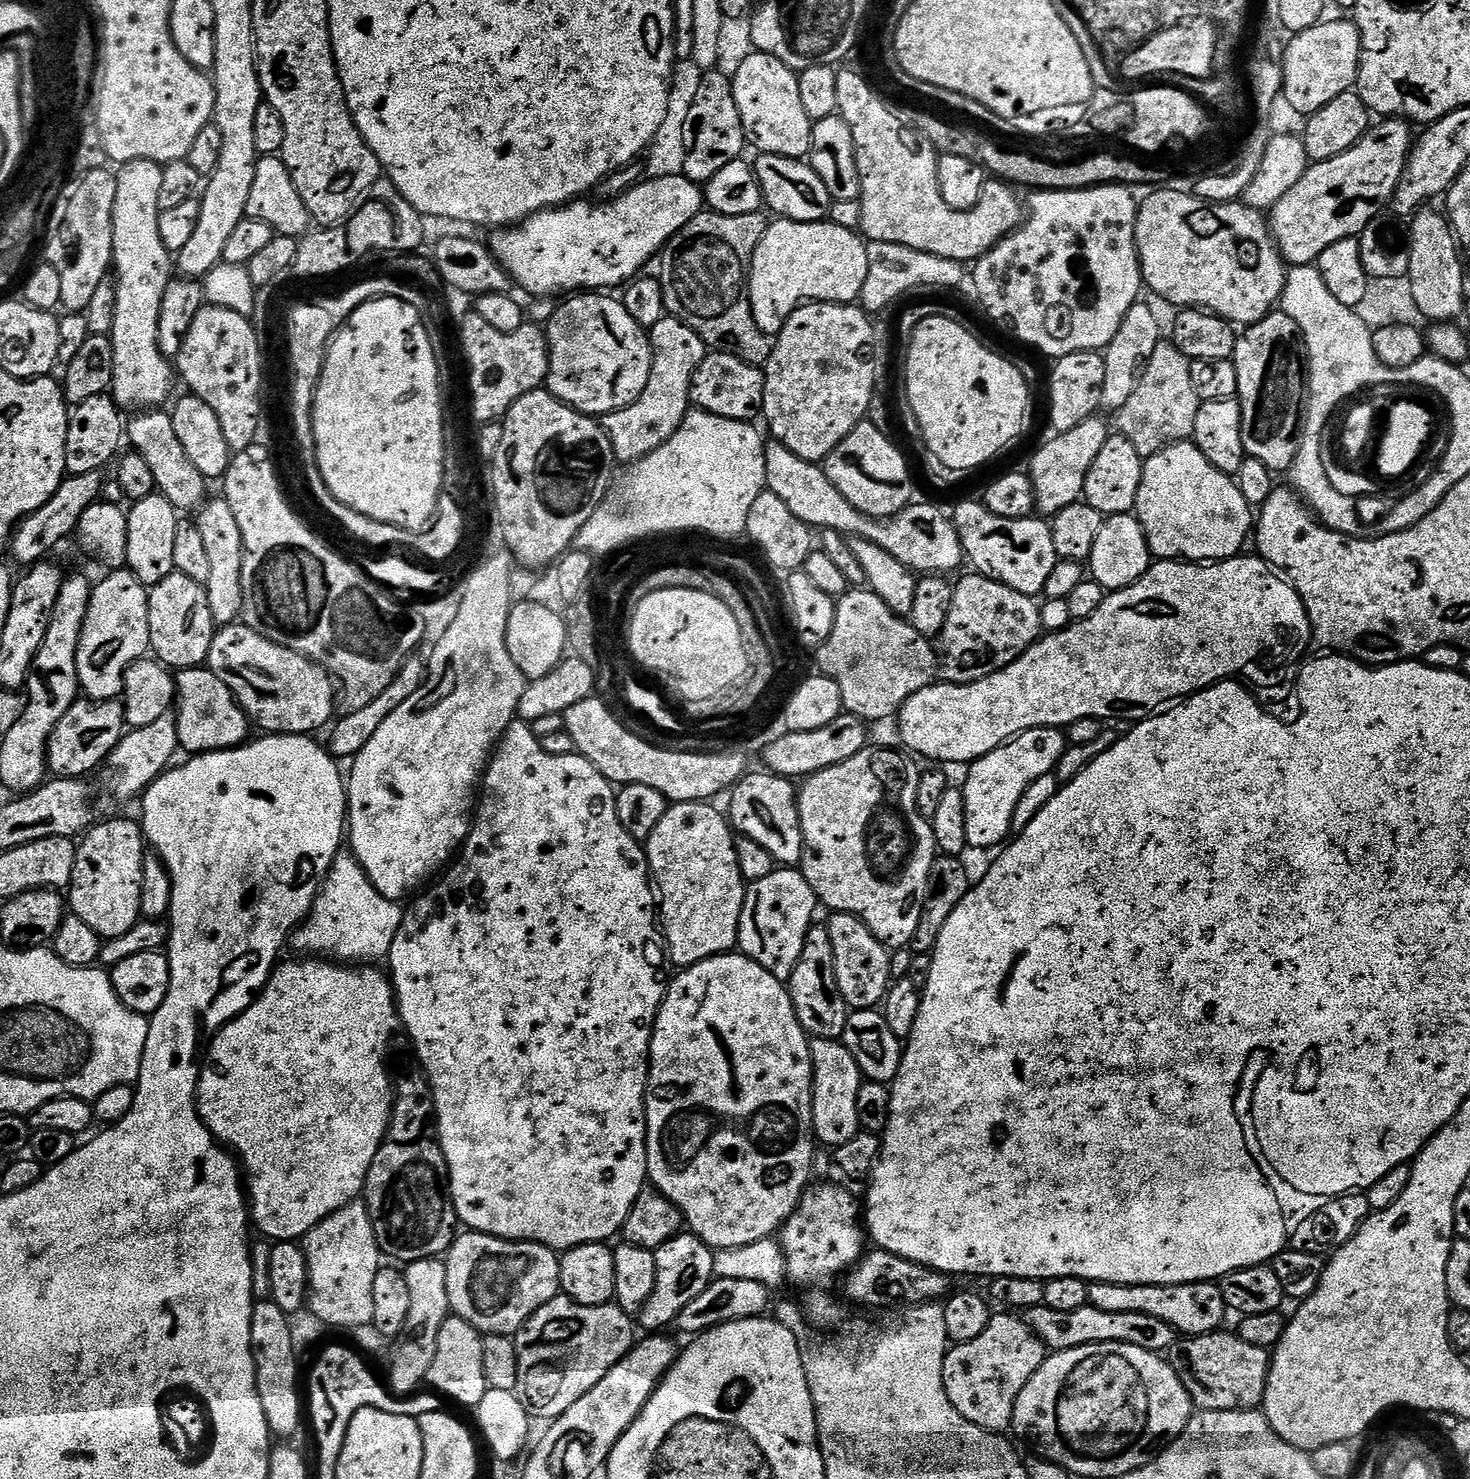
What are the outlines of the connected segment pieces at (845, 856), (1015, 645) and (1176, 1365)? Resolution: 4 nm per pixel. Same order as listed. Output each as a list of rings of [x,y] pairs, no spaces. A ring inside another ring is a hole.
[[[866,746],[854,758],[842,762],[838,766],[830,766],[821,772],[815,772],[807,777],[799,785],[796,797],[796,808],[800,812],[800,830],[804,835],[804,858],[802,861],[802,871],[806,882],[816,891],[816,899],[821,905],[824,904],[833,913],[848,912],[851,916],[856,916],[864,922],[866,927],[882,942],[889,950],[907,949],[914,938],[914,930],[918,930],[918,918],[922,914],[922,904],[928,897],[930,891],[930,870],[934,866],[938,849],[936,839],[932,833],[932,825],[921,814],[918,809],[918,786],[920,785],[921,773],[915,772],[902,757],[896,752],[891,752],[888,748],[872,748]]]
[[[971,575],[955,581],[944,631],[938,637],[938,672],[949,684],[978,682],[990,674],[1000,672],[1006,666],[1010,666],[1010,662],[1019,658],[1031,644],[1035,644],[1042,635],[1040,604],[1033,597],[1018,594],[1005,584],[990,580],[987,576]]]
[[[1217,1330],[1205,1336],[1177,1339],[1166,1359],[1186,1386],[1193,1405],[1205,1412],[1256,1410],[1263,1405],[1268,1381],[1269,1349],[1250,1346],[1235,1331]]]

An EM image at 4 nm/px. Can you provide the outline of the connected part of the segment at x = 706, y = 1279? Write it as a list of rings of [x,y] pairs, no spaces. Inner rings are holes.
[[[683,1235],[675,1236],[673,1240],[667,1240],[661,1248],[655,1249],[656,1254],[656,1277],[654,1278],[654,1294],[646,1302],[646,1306],[638,1314],[638,1324],[645,1333],[656,1334],[664,1327],[675,1325],[678,1314],[710,1286],[716,1271],[714,1270],[714,1258],[716,1252],[707,1244],[697,1243],[693,1252],[684,1252]]]

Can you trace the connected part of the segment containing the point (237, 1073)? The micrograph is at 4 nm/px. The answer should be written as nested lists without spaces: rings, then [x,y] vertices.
[[[292,960],[289,964],[283,964],[273,971],[267,986],[256,997],[256,1001],[241,1016],[225,1024],[207,1045],[200,1069],[200,1080],[196,1084],[196,1107],[201,1122],[212,1131],[212,1135],[221,1145],[235,1153],[242,1165],[242,1172],[246,1177],[250,1220],[255,1231],[257,1228],[265,1236],[261,1237],[268,1242],[300,1242],[311,1228],[318,1226],[318,1222],[322,1222],[342,1206],[352,1203],[364,1191],[374,1154],[378,1154],[382,1146],[392,1117],[394,1080],[393,1077],[388,1077],[388,1068],[384,1063],[388,1060],[388,1043],[391,1042],[396,1028],[398,1032],[401,1022],[396,1011],[396,993],[392,990],[392,981],[383,971],[380,973],[376,966],[343,968],[340,964],[327,964],[324,960]]]

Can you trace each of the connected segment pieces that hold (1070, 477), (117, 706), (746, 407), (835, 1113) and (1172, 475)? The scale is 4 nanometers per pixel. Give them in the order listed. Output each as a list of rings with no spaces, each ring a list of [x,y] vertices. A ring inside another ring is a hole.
[[[1093,418],[1082,422],[1074,430],[1053,435],[1053,440],[1046,441],[1037,450],[1036,457],[1032,460],[1032,472],[1030,471],[1037,513],[1051,518],[1083,497],[1086,474],[1090,474],[1090,466],[1094,466],[1094,458],[1098,458],[1102,446],[1106,446],[1109,435],[1110,429],[1100,418]]]
[[[77,699],[76,704],[62,714],[48,739],[48,772],[56,778],[87,777],[87,772],[94,771],[99,764],[107,761],[108,755],[125,735],[124,705],[119,699]]]
[[[713,351],[705,355],[698,370],[694,370],[690,404],[693,409],[709,412],[718,418],[755,421],[764,411],[764,373],[757,365],[747,364],[729,352]]]
[[[813,1039],[811,1046],[812,1131],[821,1145],[829,1144],[829,1149],[834,1150],[862,1131],[858,1122],[858,1090],[862,1083],[860,1067],[840,1040]]]
[[[1191,439],[1169,444],[1161,452],[1144,460],[1142,486],[1138,486],[1138,498],[1134,515],[1140,521],[1148,539],[1153,557],[1181,562],[1219,562],[1241,555],[1244,543],[1249,543],[1254,528],[1254,512],[1242,496],[1237,481],[1229,473],[1218,470],[1202,454]]]

